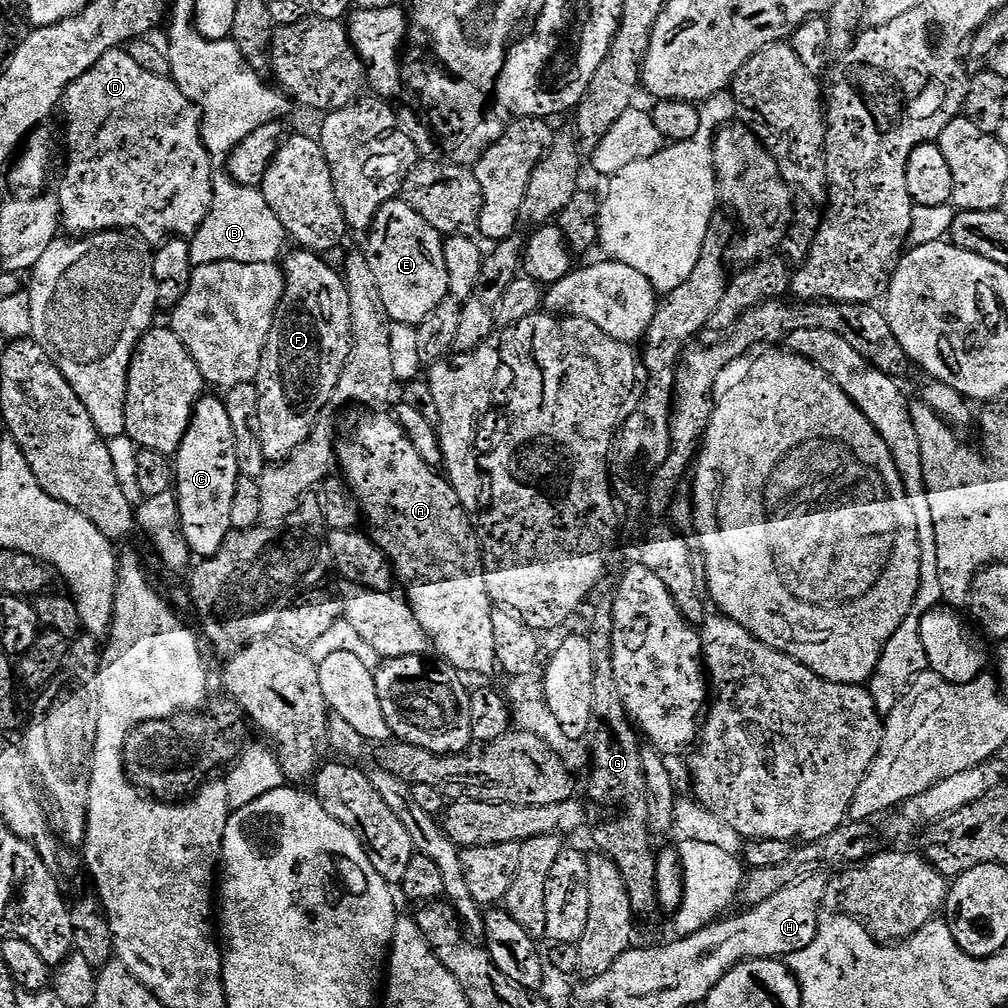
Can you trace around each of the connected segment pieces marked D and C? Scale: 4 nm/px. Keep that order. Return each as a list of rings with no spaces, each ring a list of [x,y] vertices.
[[[113,50],[107,52],[93,68],[86,70],[66,90],[62,101],[62,113],[68,119],[68,148],[72,151],[69,158],[68,173],[64,176],[64,185],[58,189],[60,201],[61,225],[72,236],[91,235],[93,232],[111,232],[113,230],[131,230],[149,242],[163,242],[169,238],[191,238],[203,224],[212,202],[212,159],[204,145],[204,134],[200,110],[182,94],[175,80],[167,76],[155,76],[150,70],[143,69],[134,62],[128,51]]]
[[[201,395],[196,401],[192,421],[188,423],[180,448],[174,453],[174,495],[180,511],[180,532],[186,538],[189,553],[196,558],[216,555],[228,533],[233,531],[231,506],[234,504],[235,487],[241,478],[234,442],[234,422],[230,420],[228,405],[221,397],[219,400],[216,396],[208,395]]]

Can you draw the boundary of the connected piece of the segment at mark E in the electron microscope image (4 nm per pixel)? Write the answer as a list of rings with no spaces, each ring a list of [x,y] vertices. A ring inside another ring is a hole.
[[[402,198],[386,202],[367,233],[366,255],[378,286],[384,312],[396,324],[419,326],[442,301],[450,296],[444,240]]]

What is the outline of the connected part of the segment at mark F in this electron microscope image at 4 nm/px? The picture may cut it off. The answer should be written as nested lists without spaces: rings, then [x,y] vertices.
[[[295,250],[283,257],[284,293],[272,329],[262,354],[260,372],[255,378],[258,394],[258,431],[265,461],[279,462],[287,459],[296,447],[306,441],[311,430],[321,419],[320,411],[333,403],[344,364],[352,349],[352,315],[350,294],[344,285],[343,275],[327,264],[323,255],[311,250]]]

